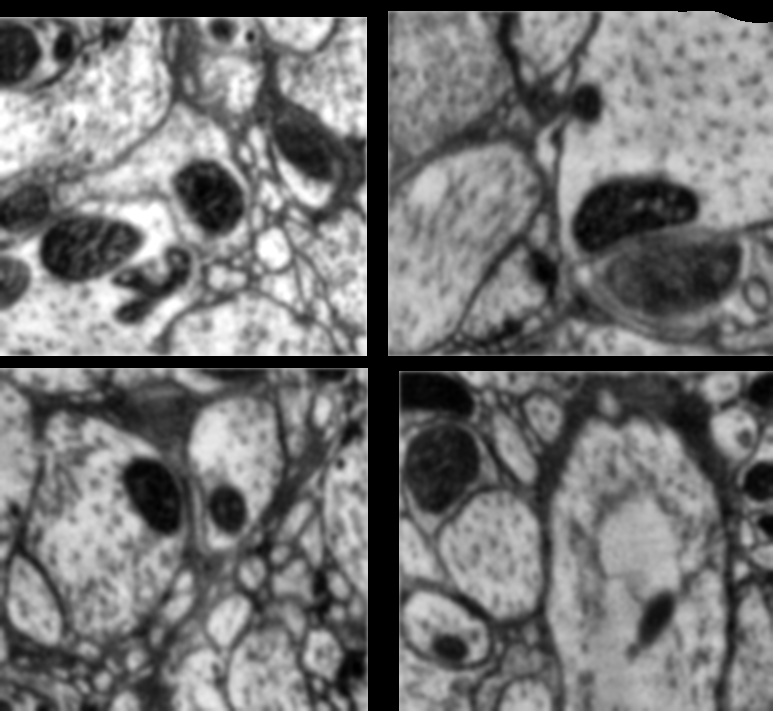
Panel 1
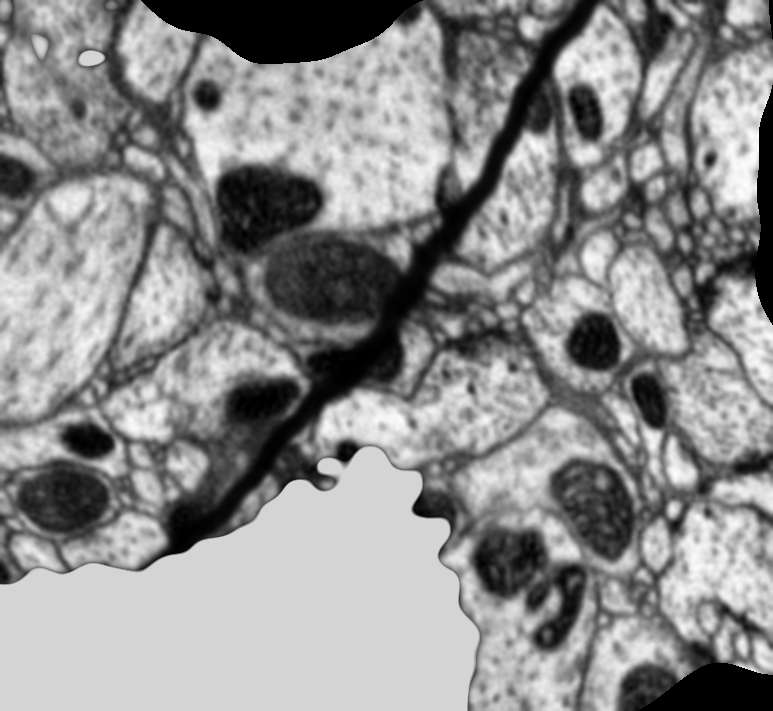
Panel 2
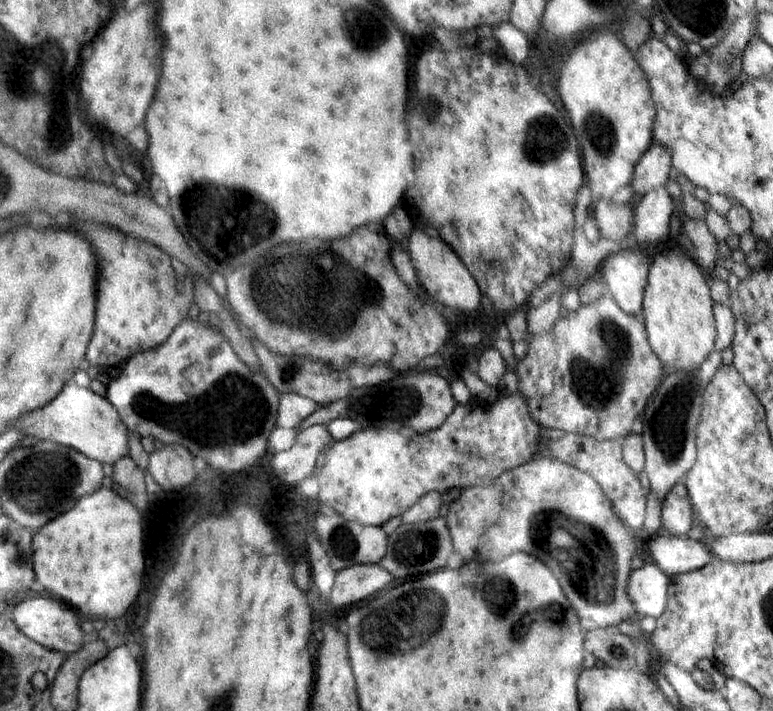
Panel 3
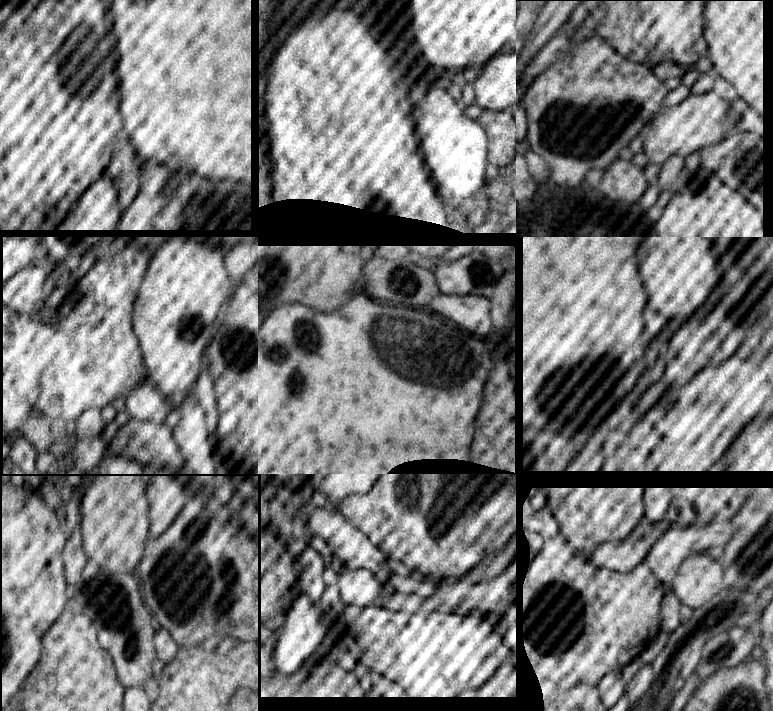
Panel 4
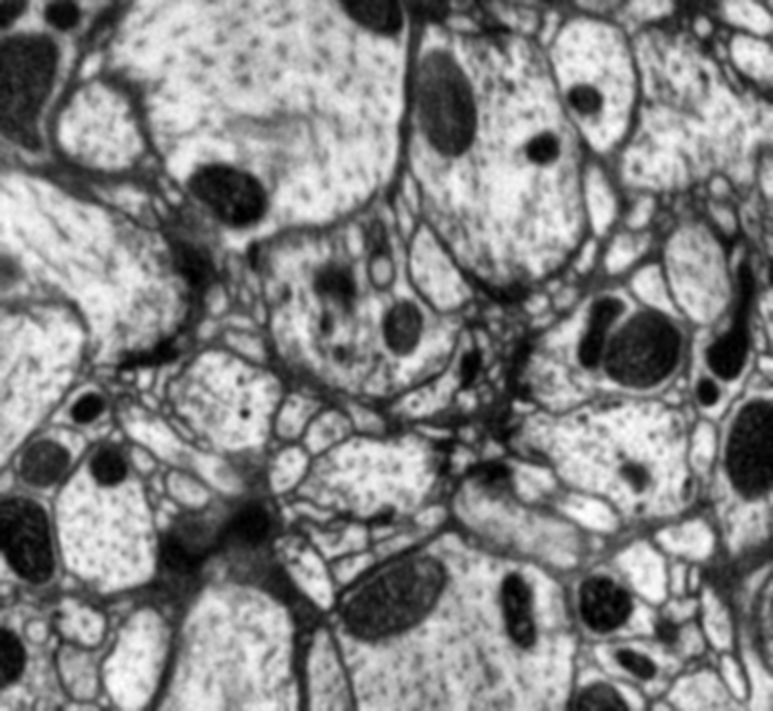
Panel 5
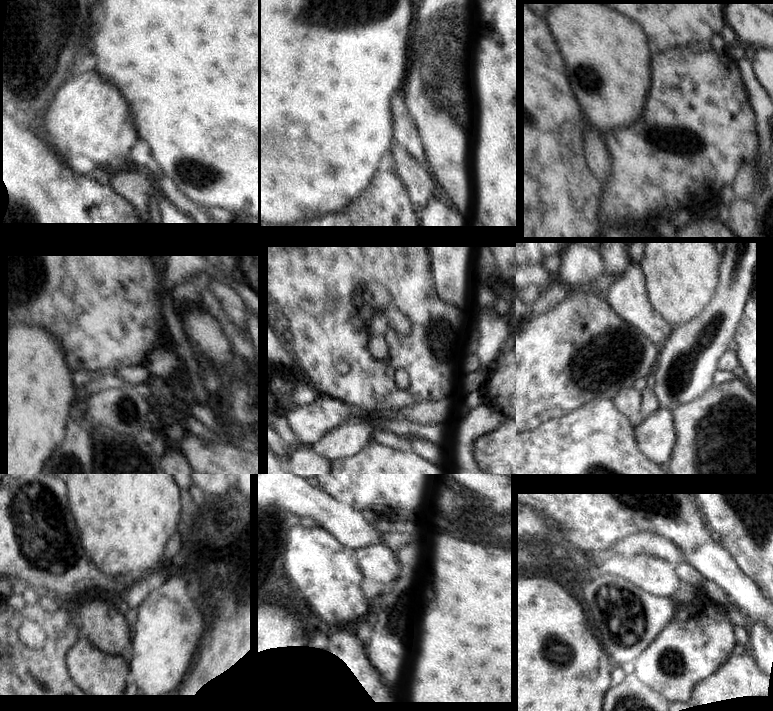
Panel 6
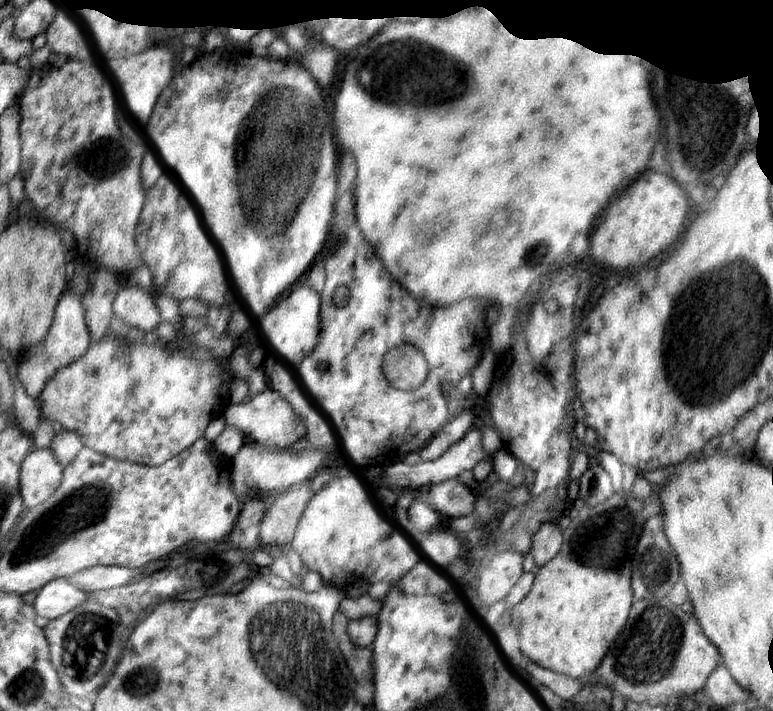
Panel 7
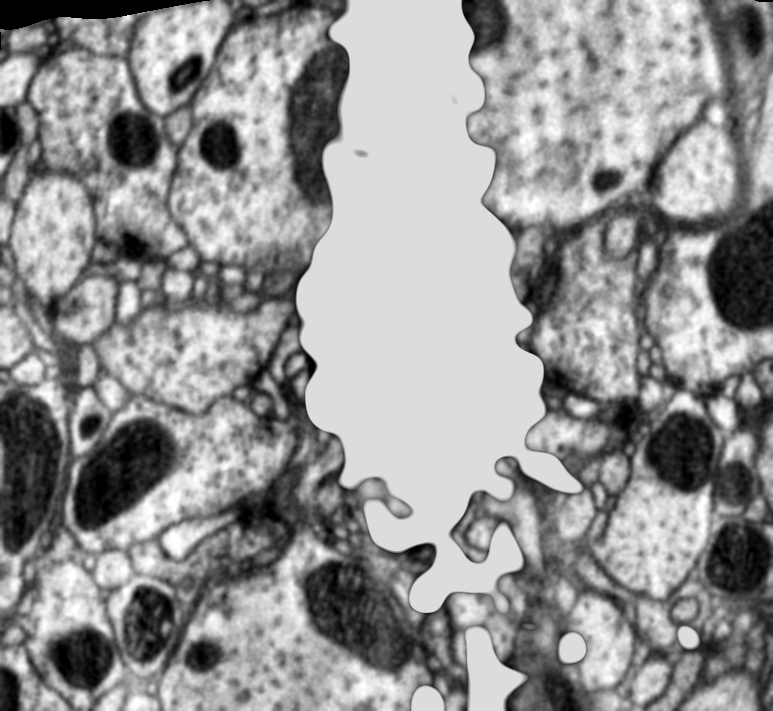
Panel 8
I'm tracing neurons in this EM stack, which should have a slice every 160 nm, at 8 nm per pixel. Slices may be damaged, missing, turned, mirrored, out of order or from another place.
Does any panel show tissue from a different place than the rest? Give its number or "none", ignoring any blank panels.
none

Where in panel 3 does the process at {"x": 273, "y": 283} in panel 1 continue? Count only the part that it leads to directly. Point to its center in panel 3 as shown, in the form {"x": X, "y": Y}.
{"x": 763, "y": 623}

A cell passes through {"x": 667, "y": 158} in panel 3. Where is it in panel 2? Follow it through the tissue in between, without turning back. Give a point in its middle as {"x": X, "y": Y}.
{"x": 674, "y": 50}

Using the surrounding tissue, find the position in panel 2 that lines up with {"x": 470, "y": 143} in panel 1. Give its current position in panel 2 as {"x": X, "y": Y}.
{"x": 100, "y": 142}

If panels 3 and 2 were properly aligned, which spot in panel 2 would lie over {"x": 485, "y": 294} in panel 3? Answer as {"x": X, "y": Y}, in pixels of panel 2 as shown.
{"x": 463, "y": 257}

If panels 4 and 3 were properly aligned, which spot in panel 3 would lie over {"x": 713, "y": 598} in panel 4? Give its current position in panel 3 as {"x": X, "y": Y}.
{"x": 631, "y": 609}

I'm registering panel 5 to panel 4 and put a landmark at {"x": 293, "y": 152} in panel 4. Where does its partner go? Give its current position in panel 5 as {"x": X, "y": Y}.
{"x": 287, "y": 656}

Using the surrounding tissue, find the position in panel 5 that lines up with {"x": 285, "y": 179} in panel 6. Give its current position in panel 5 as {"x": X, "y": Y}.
{"x": 289, "y": 181}

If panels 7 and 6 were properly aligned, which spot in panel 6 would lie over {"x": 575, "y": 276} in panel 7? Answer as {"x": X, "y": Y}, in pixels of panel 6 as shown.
{"x": 137, "y": 186}

